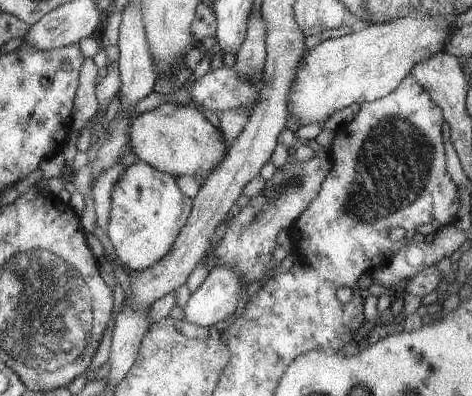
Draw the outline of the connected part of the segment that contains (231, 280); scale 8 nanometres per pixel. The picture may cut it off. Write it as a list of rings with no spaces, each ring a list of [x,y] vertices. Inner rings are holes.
[[[217,264],[196,292],[190,295],[183,309],[184,320],[214,329],[217,322],[235,312],[243,286],[245,283],[238,271]]]

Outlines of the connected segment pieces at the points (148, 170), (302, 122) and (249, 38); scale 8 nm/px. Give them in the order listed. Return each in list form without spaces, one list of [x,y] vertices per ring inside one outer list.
[[[140,160],[127,166],[111,191],[110,222],[106,233],[117,254],[114,263],[138,272],[158,262],[172,248],[192,207],[193,198],[180,191],[171,174]]]
[[[413,14],[392,20],[380,19],[370,22],[368,26],[366,25],[366,27],[362,28],[362,30],[360,30],[359,32],[352,31],[351,34],[346,34],[338,38],[330,38],[323,42],[320,41],[320,44],[314,46],[313,48],[308,48],[302,55],[301,60],[298,61],[294,80],[292,81],[292,84],[290,85],[290,88],[287,92],[288,114],[292,114],[292,116],[294,116],[294,118],[297,120],[297,124],[299,127],[305,127],[311,125],[312,123],[328,120],[328,118],[336,111],[342,110],[343,108],[346,108],[346,106],[350,106],[350,104],[352,103],[356,102],[361,105],[362,103],[382,98],[384,95],[387,95],[389,92],[392,92],[400,84],[400,82],[404,80],[404,77],[411,72],[411,68],[416,66],[417,62],[426,60],[427,58],[432,57],[434,53],[443,50],[449,38],[451,30],[454,29],[451,24],[454,22],[455,17],[456,16],[454,15],[432,16]]]
[[[249,12],[249,21],[244,42],[235,54],[234,67],[241,77],[260,73],[265,67],[267,48],[265,45],[265,22],[262,14]]]

